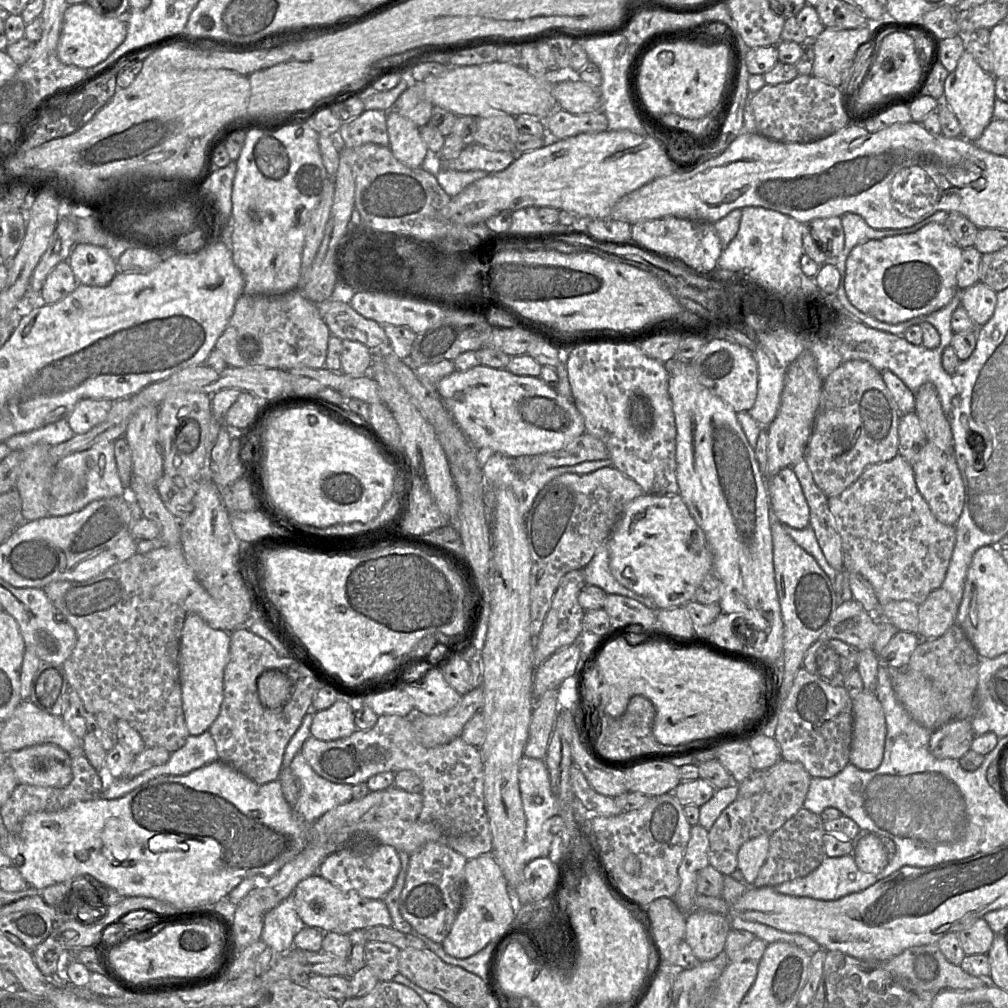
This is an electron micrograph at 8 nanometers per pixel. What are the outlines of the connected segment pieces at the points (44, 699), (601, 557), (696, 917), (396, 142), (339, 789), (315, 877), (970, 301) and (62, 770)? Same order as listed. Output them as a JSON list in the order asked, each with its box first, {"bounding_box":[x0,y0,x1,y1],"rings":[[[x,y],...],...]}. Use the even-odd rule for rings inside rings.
[{"bounding_box":[29,662,68,717],"rings":[[[41,662],[31,683],[29,701],[42,711],[61,717],[68,685],[62,665]]]},{"bounding_box":[582,539,661,611],"rings":[[[608,539],[597,548],[591,561],[582,570],[586,585],[597,586],[607,594],[617,594],[637,600],[652,611],[661,610],[651,598],[633,592],[614,578],[609,567]]]},{"bounding_box":[684,909,730,962],"rings":[[[693,909],[686,915],[684,941],[700,962],[708,961],[724,950],[730,929],[727,915]]]},{"bounding_box":[387,109,430,168],"rings":[[[395,109],[387,112],[389,148],[395,158],[410,168],[421,167],[430,151],[420,135],[420,128]]]},{"bounding_box":[290,752,352,824],"rings":[[[298,752],[290,765],[300,785],[296,812],[312,824],[329,810],[352,800],[352,785],[333,783],[319,776]]]},{"bounding_box":[293,872,392,935],"rings":[[[317,872],[302,880],[296,886],[293,896],[297,914],[304,925],[318,928],[323,932],[348,935],[357,929],[392,925],[389,910],[382,899],[374,900],[361,897],[355,891],[342,891]]]},{"bounding_box":[961,282,997,327],"rings":[[[981,282],[963,290],[961,306],[977,327],[983,326],[993,315],[997,292]]]},{"bounding_box":[7,743,72,787],"rings":[[[43,743],[7,754],[18,784],[64,787],[72,780],[71,758],[61,747]]]}]

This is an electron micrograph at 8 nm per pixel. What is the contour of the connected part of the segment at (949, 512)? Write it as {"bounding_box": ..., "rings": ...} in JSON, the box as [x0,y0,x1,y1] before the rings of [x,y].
{"bounding_box":[911,442,964,526],"rings":[[[927,442],[920,451],[918,460],[911,465],[917,488],[933,515],[941,523],[954,526],[964,506],[964,484],[956,462],[955,452],[946,454],[933,443]]]}

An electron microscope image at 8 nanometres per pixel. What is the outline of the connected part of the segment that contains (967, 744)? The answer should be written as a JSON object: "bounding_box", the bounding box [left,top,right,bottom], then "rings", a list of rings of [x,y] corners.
{"bounding_box":[929,719,975,760],"rings":[[[969,719],[951,720],[931,732],[929,750],[938,759],[959,760],[971,749],[975,737]]]}

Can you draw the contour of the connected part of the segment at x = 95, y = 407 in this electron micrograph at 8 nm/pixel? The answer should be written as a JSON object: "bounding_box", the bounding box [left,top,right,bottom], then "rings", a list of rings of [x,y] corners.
{"bounding_box":[68,399,113,434],"rings":[[[81,399],[68,417],[68,423],[75,434],[84,434],[106,419],[112,405],[113,401],[107,399]]]}

